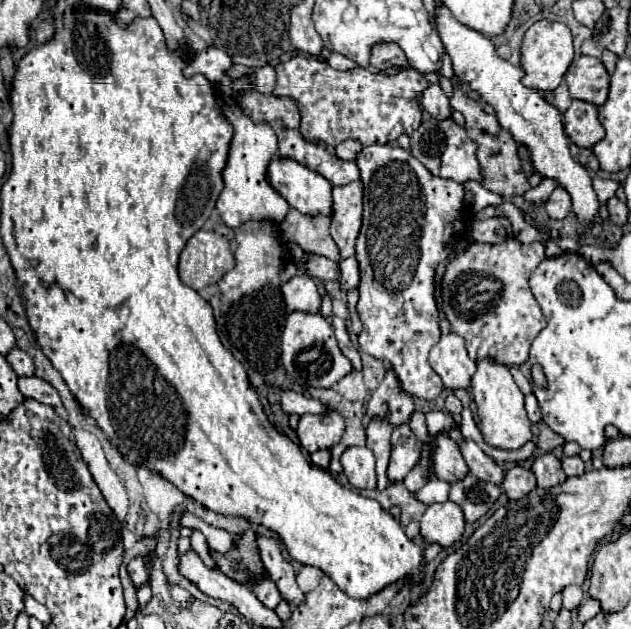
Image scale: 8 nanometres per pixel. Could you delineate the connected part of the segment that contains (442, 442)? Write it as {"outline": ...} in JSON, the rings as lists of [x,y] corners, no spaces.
{"outline":[[[439,437],[435,441],[435,447],[431,451],[431,469],[437,479],[443,479],[447,483],[457,483],[469,473],[459,445],[449,437]]]}

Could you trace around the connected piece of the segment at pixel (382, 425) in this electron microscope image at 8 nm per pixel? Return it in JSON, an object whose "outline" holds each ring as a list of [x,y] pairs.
{"outline":[[[371,419],[367,427],[367,447],[373,451],[375,461],[377,461],[377,489],[383,491],[389,485],[387,479],[387,463],[389,463],[389,453],[391,453],[391,431],[393,427],[383,421],[383,419]]]}

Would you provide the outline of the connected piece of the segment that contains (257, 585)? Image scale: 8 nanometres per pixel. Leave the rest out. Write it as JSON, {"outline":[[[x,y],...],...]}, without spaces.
{"outline":[[[261,579],[253,583],[253,591],[259,597],[259,601],[263,601],[263,605],[267,605],[269,609],[275,609],[281,603],[281,593],[277,589],[277,585],[271,579]]]}

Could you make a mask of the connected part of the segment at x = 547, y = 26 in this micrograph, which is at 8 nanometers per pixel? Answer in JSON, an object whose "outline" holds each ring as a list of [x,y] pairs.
{"outline":[[[541,19],[527,29],[521,41],[521,69],[525,71],[525,77],[521,79],[521,83],[537,91],[555,91],[565,71],[569,69],[571,61],[573,61],[573,39],[567,25]]]}

